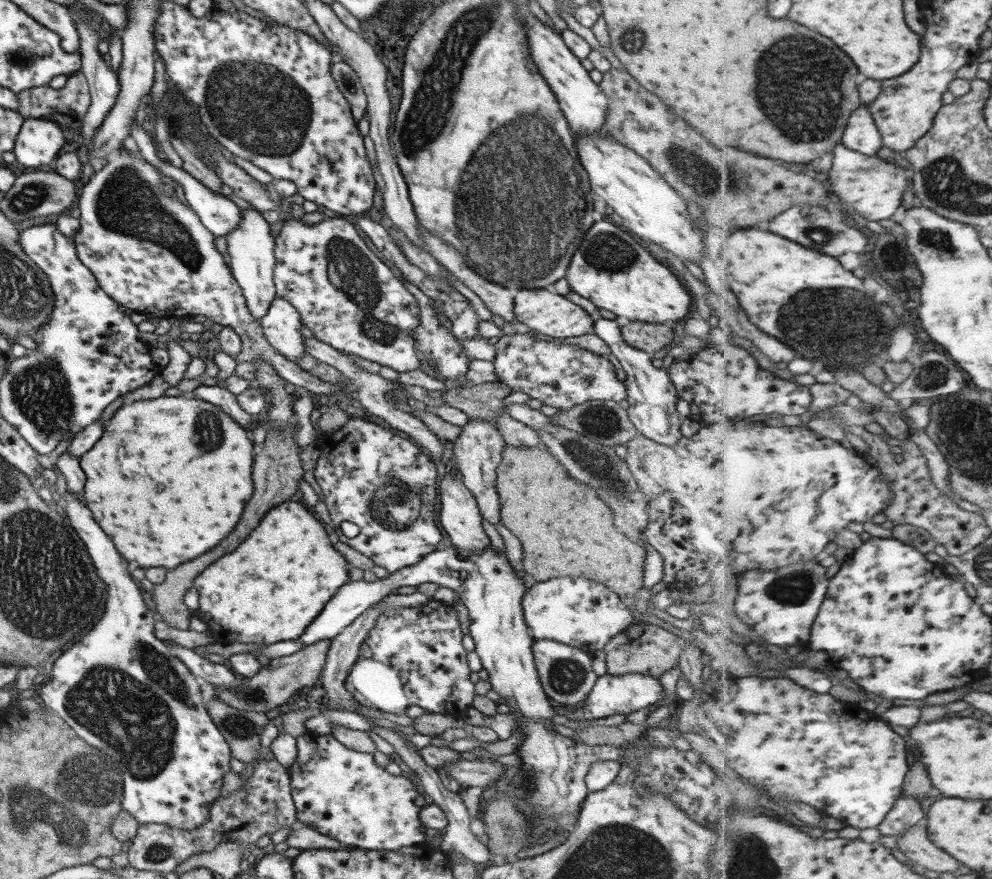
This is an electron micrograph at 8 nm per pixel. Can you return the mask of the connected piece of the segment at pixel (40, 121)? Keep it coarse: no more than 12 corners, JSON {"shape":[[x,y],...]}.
{"shape":[[26,118],[14,143],[16,162],[51,168],[64,146],[62,128]]}

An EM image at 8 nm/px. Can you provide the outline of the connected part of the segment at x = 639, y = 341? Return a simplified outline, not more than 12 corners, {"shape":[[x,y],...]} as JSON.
{"shape":[[630,321],[624,342],[651,354],[674,342],[670,324]]}

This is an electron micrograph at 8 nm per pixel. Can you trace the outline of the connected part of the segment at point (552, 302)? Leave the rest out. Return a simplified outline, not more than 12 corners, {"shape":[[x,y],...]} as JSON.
{"shape":[[547,289],[515,292],[517,322],[552,338],[592,332],[593,318]]}

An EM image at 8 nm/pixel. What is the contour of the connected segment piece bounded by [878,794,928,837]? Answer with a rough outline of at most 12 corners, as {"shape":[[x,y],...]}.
{"shape":[[904,794],[886,820],[881,835],[904,836],[927,822],[921,802]]}

